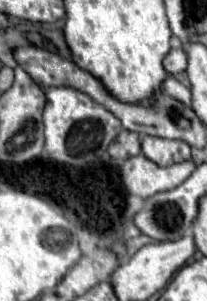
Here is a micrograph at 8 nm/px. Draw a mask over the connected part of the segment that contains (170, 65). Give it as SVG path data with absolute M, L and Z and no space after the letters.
M172 48L172 50L166 54L166 58L164 58L162 64L164 64L164 70L166 70L168 74L184 72L184 70L186 70L186 54L184 54L184 50Z

